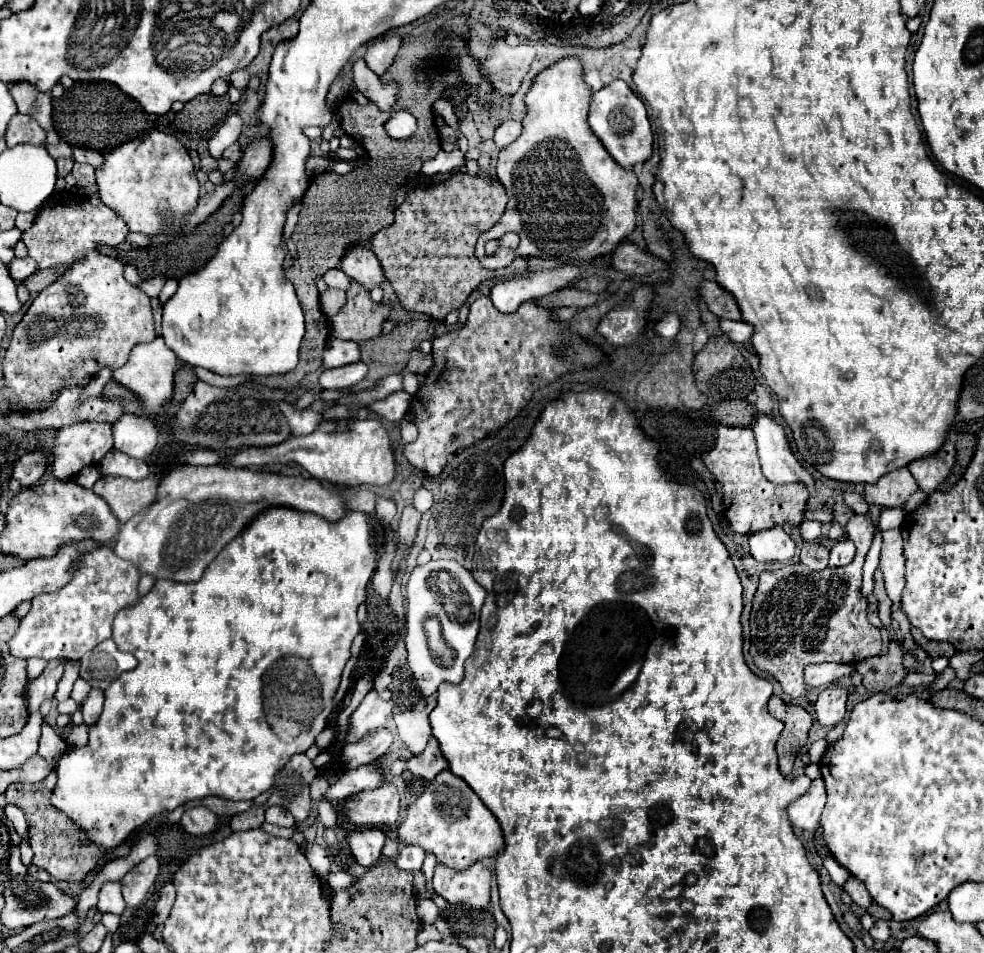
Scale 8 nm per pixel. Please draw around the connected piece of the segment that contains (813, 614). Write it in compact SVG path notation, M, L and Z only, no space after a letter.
M853 514L849 518L845 534L857 548L849 566L813 572L803 564L785 564L779 570L765 570L759 576L759 588L749 616L749 656L759 670L777 678L783 692L791 698L799 698L809 692L809 688L801 682L801 670L805 664L855 664L881 654L881 634L879 628L869 624L869 604L861 594L863 562L871 548L875 528L877 524L869 514Z

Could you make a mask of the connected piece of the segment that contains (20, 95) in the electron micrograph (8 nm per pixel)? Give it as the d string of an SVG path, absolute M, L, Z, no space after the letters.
M9 84L11 96L17 102L17 108L21 114L33 116L41 128L45 128L47 132L47 146L53 144L57 146L61 142L55 126L53 126L53 106L51 106L51 96L47 92L37 92L37 88L33 88L31 84Z

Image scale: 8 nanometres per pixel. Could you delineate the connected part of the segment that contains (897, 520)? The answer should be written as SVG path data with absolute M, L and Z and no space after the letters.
M887 508L879 516L879 530L899 528L903 524L903 518L905 518L905 512L901 508Z

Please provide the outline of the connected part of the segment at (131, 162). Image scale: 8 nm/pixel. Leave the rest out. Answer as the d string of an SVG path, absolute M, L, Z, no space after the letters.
M151 130L141 138L105 150L101 158L103 164L95 170L99 198L127 222L131 232L157 234L171 216L173 220L181 220L185 212L191 212L197 206L199 182L191 156L173 136Z

